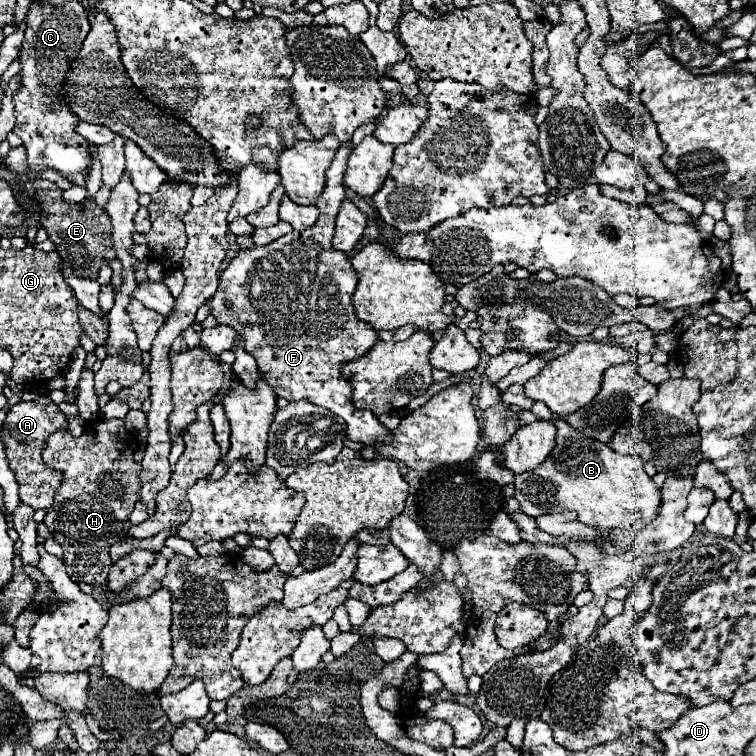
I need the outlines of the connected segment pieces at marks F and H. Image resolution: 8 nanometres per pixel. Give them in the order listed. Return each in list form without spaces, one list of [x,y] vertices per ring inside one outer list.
[[[342,142],[330,168],[326,170],[326,186],[324,192],[320,194],[320,200],[316,202],[320,210],[318,222],[308,230],[290,232],[288,236],[282,236],[268,246],[254,246],[250,252],[240,252],[222,272],[218,292],[212,298],[212,316],[218,320],[218,324],[226,324],[234,328],[240,336],[244,336],[246,350],[260,348],[260,352],[250,354],[256,358],[258,370],[262,372],[264,378],[270,380],[274,392],[278,392],[280,398],[286,398],[288,402],[306,400],[310,404],[328,408],[330,412],[346,420],[350,440],[362,442],[364,446],[374,446],[376,442],[390,444],[392,432],[372,412],[356,410],[352,406],[350,386],[346,380],[340,378],[340,366],[346,364],[348,360],[366,354],[378,340],[376,330],[372,330],[370,324],[364,324],[356,318],[352,294],[358,284],[358,276],[350,264],[348,254],[336,252],[330,244],[340,202],[346,198],[342,176],[346,172],[350,150],[352,150],[350,142]]]
[[[94,420],[78,438],[60,430],[46,442],[42,460],[52,470],[62,472],[62,484],[44,524],[62,546],[66,572],[74,582],[98,586],[108,580],[112,566],[108,550],[126,538],[128,516],[140,498],[140,464],[132,458],[134,450],[134,436],[124,428],[124,420]]]

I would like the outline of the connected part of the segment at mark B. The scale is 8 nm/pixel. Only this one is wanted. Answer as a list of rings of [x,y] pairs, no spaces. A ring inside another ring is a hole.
[[[562,418],[554,420],[558,426],[556,446],[548,460],[532,472],[520,472],[514,478],[516,494],[524,514],[536,518],[550,512],[574,510],[578,520],[598,530],[608,528],[644,528],[658,512],[660,490],[644,472],[644,462],[636,456],[616,454],[610,446],[584,436]],[[640,512],[640,518],[636,514]]]

